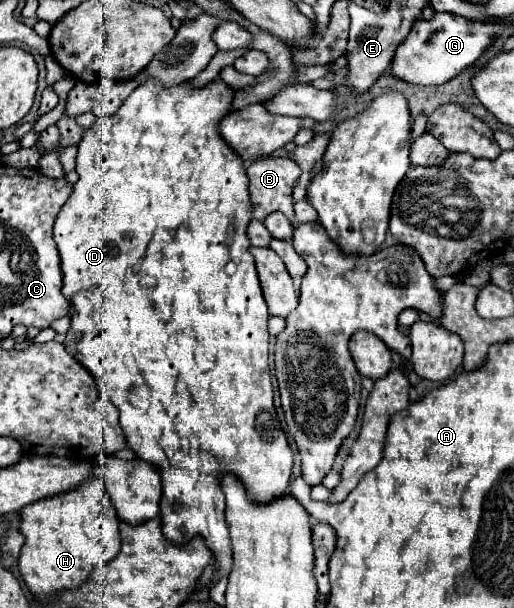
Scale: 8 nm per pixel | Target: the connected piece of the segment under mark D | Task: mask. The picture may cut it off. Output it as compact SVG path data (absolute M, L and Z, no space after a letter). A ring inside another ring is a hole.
M219 76L205 84L205 86L193 86L189 80L173 86L161 84L161 80L149 78L141 82L127 100L119 106L119 110L113 116L101 118L97 116L93 126L83 132L83 138L79 142L79 154L77 154L77 166L75 172L79 174L77 184L73 186L73 194L63 204L55 226L55 242L61 254L61 268L63 268L63 296L71 302L75 314L71 314L71 328L67 332L65 348L71 352L85 368L91 370L91 374L97 378L99 392L103 398L111 400L119 412L121 412L121 428L127 438L127 446L145 462L155 464L161 470L163 478L163 498L161 498L161 520L163 520L163 534L177 542L185 544L193 536L203 536L207 540L207 546L213 550L213 556L217 558L215 568L219 568L219 574L211 578L209 588L215 580L231 572L231 540L227 532L227 520L225 520L225 496L219 486L219 476L223 472L235 474L247 488L247 494L251 500L257 502L269 502L271 498L287 494L287 484L291 478L293 468L293 452L287 444L287 438L281 430L281 424L275 414L273 406L273 384L271 384L271 372L269 372L269 312L267 304L261 294L261 286L257 280L257 270L253 256L249 252L251 240L247 240L247 224L253 218L253 204L247 190L247 172L243 166L243 158L223 140L219 134L221 120L231 112L231 86L223 84ZM227 260L233 260L237 264L237 272L233 276L227 276L223 266Z

